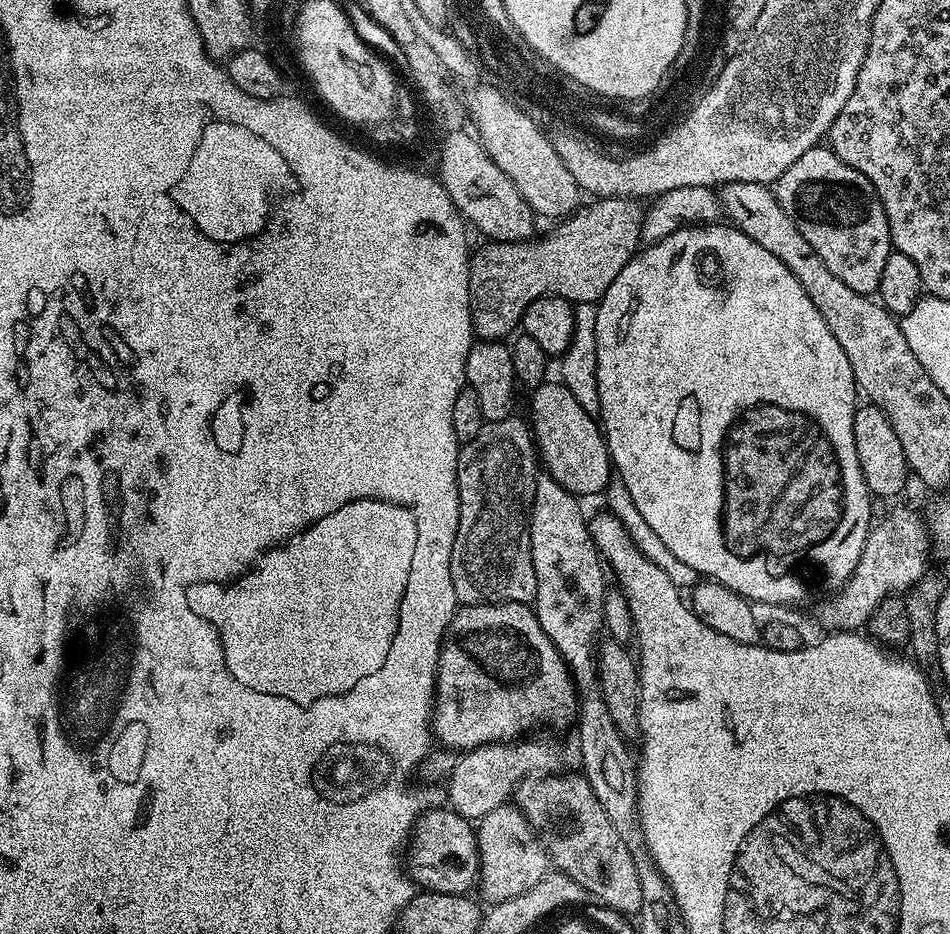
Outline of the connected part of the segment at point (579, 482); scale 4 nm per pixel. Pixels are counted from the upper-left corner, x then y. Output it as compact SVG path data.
M542 383L537 388L531 389L530 392L530 396L532 396L532 401L528 404L529 410L532 411L530 431L539 463L542 465L543 471L552 476L554 482L558 482L558 486L562 486L573 496L585 498L584 496L596 496L599 492L601 495L614 479L612 460L608 456L608 444L604 441L601 425L598 423L597 417L586 414L586 410L582 410L582 406L578 406L578 398L574 398L574 394L570 394L570 390L566 390L564 383L555 383Z

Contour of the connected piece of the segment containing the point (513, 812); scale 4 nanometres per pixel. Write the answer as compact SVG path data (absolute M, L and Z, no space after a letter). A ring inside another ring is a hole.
M506 803L498 810L490 810L490 814L478 821L475 829L476 845L480 851L478 892L489 900L489 905L506 902L506 898L518 898L518 894L530 890L530 886L548 875L548 852L519 808Z

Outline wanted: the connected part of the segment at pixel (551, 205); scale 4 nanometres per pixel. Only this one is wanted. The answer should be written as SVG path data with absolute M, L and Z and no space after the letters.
M489 91L484 100L472 100L472 112L476 112L476 120L471 127L481 146L498 170L502 170L502 174L514 182L518 194L522 194L537 217L567 218L581 207L581 185L576 176L563 164L563 158L558 156L554 146L544 141L544 136L532 128L529 120L524 120L523 114L513 112L496 92Z

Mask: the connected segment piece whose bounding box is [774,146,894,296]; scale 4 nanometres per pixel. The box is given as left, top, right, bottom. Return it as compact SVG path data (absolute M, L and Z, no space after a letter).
M817 146L806 150L790 170L786 170L774 185L774 191L782 210L790 214L794 226L802 230L802 238L814 246L818 258L826 262L830 274L842 278L850 290L858 290L858 294L872 296L880 287L882 266L886 266L886 258L894 250L886 210L876 196L876 187L854 166L846 166L842 158L838 158L828 146Z

